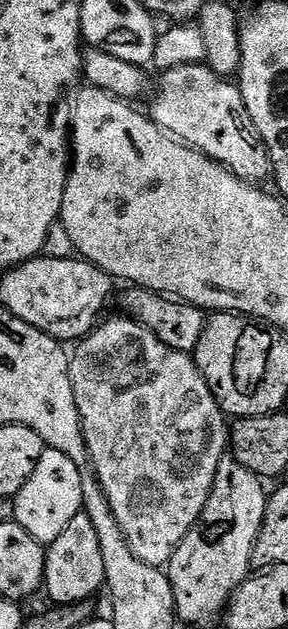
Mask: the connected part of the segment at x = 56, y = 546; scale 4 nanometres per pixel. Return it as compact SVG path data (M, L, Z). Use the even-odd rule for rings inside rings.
M85 511L76 515L64 531L46 549L46 579L44 593L51 597L55 606L75 605L81 601L90 601L99 592L103 592L106 584L106 568L104 555L100 555L100 535L96 535L96 527L92 527L92 519L88 519Z

